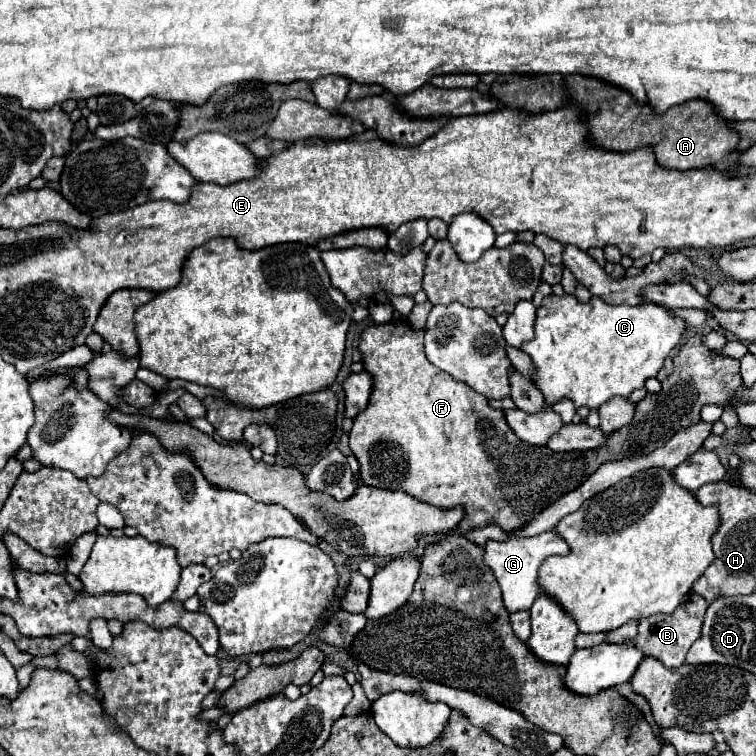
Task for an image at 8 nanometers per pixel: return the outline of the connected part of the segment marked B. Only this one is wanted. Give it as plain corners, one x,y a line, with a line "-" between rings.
689,593
673,613
653,615
649,619
641,619
639,621
639,635
637,635
637,649
641,649
649,657
659,659
665,667
683,665
689,647
701,635
701,625
703,625
705,611
707,611
705,599
701,599
701,595
697,595
697,593

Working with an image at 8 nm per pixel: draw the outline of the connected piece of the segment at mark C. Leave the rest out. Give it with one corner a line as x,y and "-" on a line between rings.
551,295
545,297
543,305
537,311
535,339
523,343
521,349
533,361
533,383
543,393
549,407
559,403
561,399
571,399
575,409
583,405
587,409
599,409
611,397
629,397
633,389
643,387
649,377
655,377
657,371
663,367
665,357
671,353
673,347
679,345
685,329
687,327
683,319
671,317
669,309
657,303
643,303
637,307
611,307
595,297
583,305
571,295

